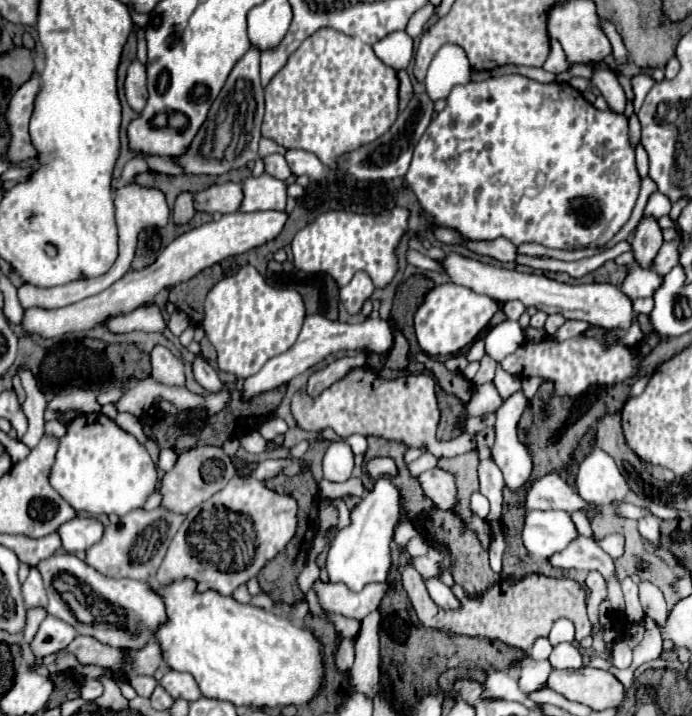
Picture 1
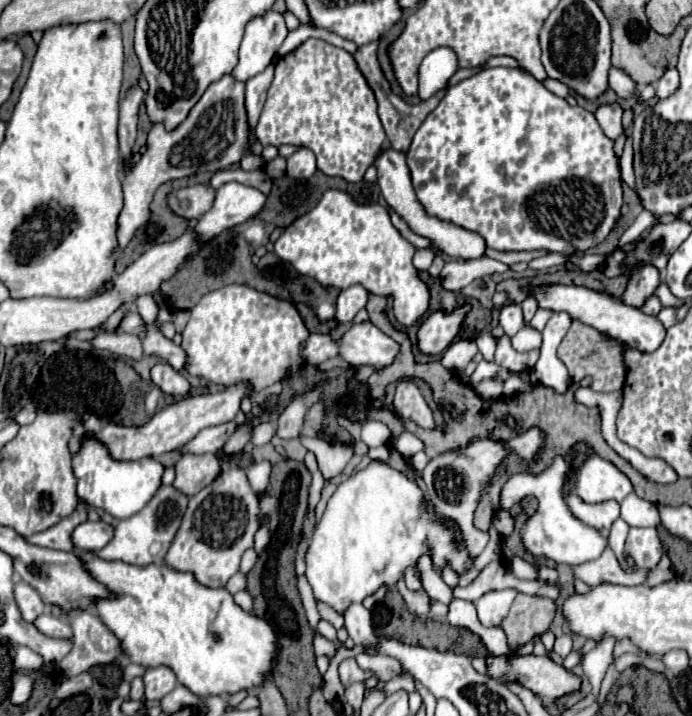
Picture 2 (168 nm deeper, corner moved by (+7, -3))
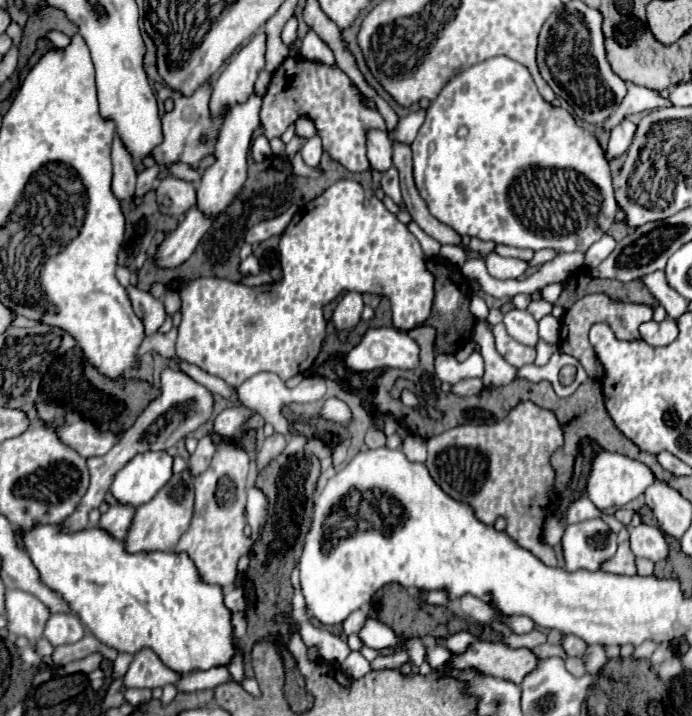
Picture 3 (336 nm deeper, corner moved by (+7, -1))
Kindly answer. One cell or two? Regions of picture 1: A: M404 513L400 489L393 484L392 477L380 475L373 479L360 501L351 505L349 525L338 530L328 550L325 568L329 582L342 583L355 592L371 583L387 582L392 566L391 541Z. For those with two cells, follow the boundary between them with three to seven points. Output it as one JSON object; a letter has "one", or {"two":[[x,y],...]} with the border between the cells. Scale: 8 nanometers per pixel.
{"A":"one"}

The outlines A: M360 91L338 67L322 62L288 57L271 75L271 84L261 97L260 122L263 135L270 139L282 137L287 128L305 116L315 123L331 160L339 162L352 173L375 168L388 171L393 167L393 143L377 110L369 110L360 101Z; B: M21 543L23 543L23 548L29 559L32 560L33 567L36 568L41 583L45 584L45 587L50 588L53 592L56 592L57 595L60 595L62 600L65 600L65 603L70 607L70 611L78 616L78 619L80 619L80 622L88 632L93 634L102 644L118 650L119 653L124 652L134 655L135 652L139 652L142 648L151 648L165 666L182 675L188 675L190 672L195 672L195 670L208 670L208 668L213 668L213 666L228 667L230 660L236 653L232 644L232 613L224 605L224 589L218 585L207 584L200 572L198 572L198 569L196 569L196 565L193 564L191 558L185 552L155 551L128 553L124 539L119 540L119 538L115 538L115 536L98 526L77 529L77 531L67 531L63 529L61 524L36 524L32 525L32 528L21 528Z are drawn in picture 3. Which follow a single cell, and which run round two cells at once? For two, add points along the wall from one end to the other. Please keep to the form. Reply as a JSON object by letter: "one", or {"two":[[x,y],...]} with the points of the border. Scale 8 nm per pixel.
{"A":{"two":[[385,131],[369,128],[364,133],[366,156],[370,167]]},"B":"one"}

